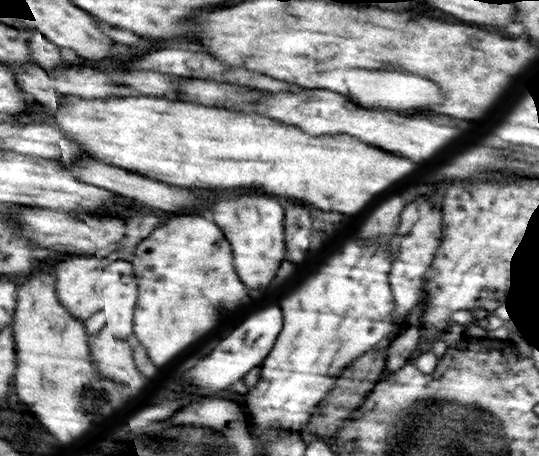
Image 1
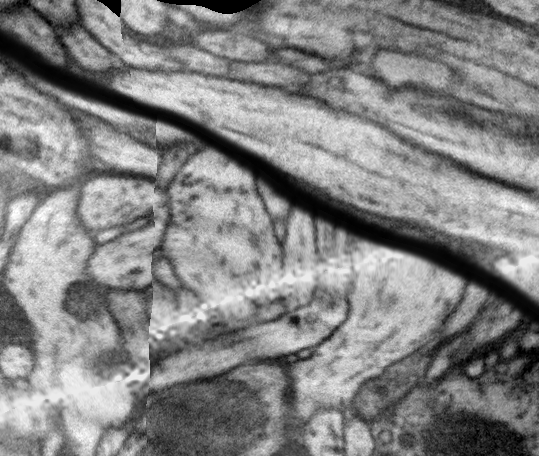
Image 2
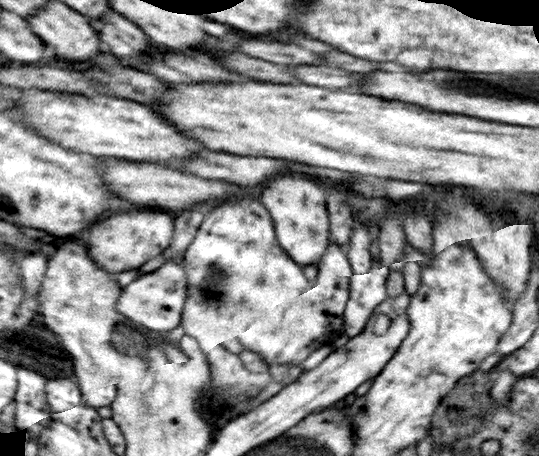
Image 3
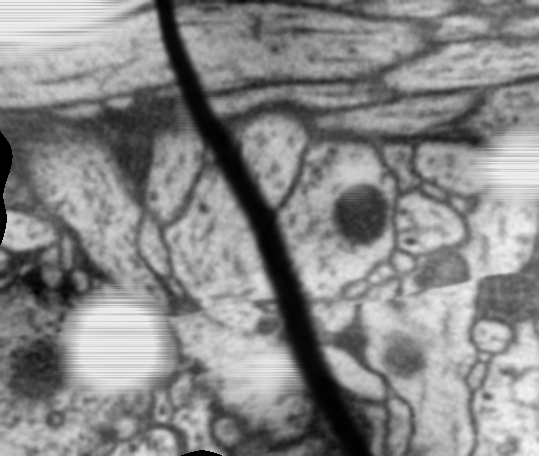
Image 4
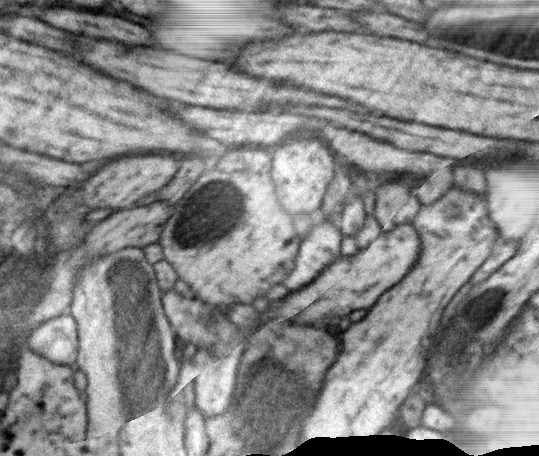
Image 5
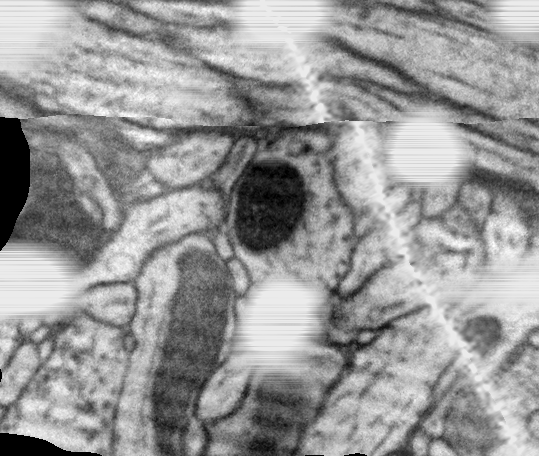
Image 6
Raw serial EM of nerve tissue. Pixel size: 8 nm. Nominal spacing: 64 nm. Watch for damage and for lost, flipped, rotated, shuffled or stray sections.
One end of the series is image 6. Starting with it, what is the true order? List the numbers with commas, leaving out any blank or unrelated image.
6, 5, 4, 3, 2, 1

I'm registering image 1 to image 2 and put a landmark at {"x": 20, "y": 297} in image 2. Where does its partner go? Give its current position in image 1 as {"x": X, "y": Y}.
{"x": 34, "y": 407}

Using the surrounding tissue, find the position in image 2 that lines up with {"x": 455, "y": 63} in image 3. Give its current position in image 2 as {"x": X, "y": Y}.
{"x": 442, "y": 81}

